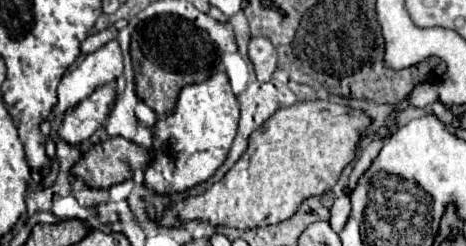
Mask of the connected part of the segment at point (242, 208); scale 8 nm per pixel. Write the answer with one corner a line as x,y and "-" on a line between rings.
327,100
297,102
275,112
249,138
249,148
241,160
197,198
187,198
167,208
163,222
173,226
187,220
203,220
213,226
257,228
279,224
303,204
303,200
323,194
335,186
343,168
353,162
359,140
369,130
371,118
363,110
347,108

